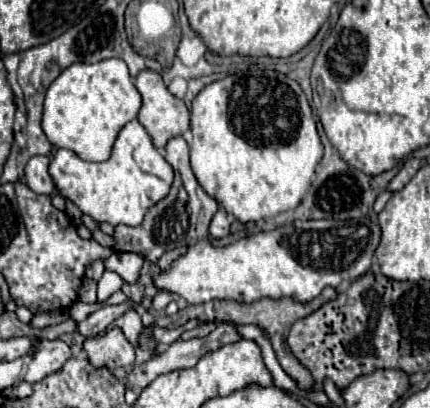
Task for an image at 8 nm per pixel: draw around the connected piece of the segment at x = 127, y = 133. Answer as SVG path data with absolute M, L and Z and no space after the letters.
M134 119L122 127L122 131L116 137L116 143L112 147L110 159L102 163L94 161L82 161L74 151L70 149L56 149L50 159L50 177L54 179L56 193L64 199L72 201L84 215L90 215L96 223L110 223L110 225L140 225L144 219L144 213L150 205L158 203L162 197L168 195L168 189L172 185L174 173L164 155L152 145L150 135L146 129Z

